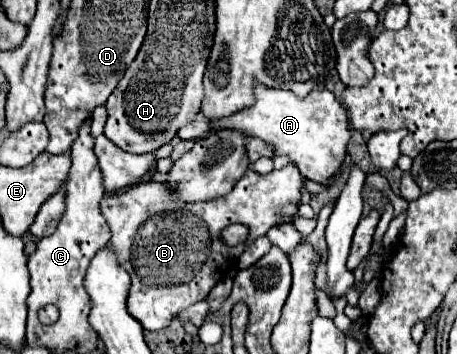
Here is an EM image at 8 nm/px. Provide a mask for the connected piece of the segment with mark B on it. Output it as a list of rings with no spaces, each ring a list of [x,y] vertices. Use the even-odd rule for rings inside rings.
[[[288,164],[286,168],[272,170],[266,176],[248,168],[230,194],[210,202],[178,202],[164,184],[154,180],[104,196],[100,212],[112,232],[110,246],[132,278],[126,302],[128,312],[142,324],[144,330],[154,332],[166,328],[174,316],[190,308],[194,302],[204,300],[226,276],[230,264],[234,268],[238,256],[256,238],[266,236],[270,228],[282,222],[294,220],[302,190],[302,174],[294,164]],[[234,222],[246,224],[249,235],[243,244],[230,248],[220,240],[220,230]]]

